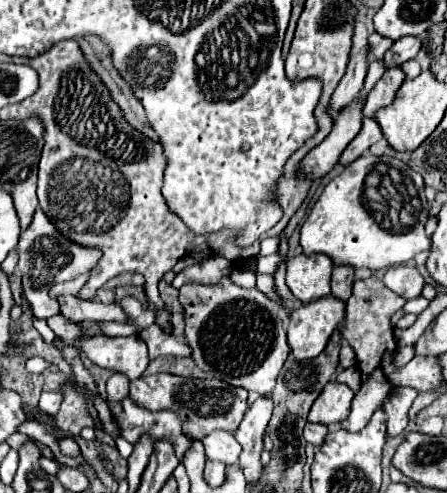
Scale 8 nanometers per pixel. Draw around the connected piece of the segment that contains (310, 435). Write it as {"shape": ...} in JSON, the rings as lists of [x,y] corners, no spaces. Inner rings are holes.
{"shape":[[[311,422],[305,424],[303,436],[305,436],[305,440],[307,440],[309,444],[313,444],[313,446],[321,446],[325,434],[327,434],[327,426],[325,426],[325,424],[311,424]]]}

